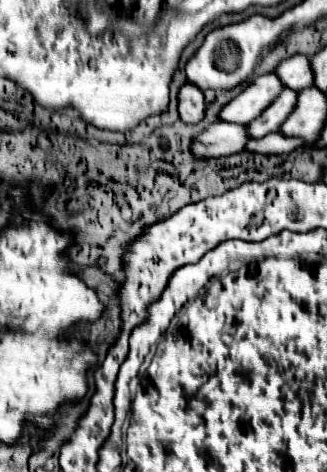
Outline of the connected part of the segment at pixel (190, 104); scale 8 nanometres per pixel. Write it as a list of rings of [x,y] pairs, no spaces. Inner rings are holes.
[[[186,82],[178,94],[178,112],[180,112],[182,122],[186,122],[186,124],[202,122],[204,114],[206,114],[204,92],[198,86]]]

